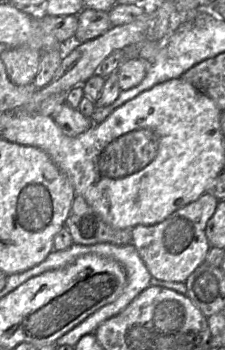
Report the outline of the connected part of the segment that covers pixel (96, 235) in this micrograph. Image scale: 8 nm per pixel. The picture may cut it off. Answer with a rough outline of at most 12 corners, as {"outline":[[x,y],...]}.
{"outline":[[79,195],[64,225],[76,244],[132,243],[111,228]]}

